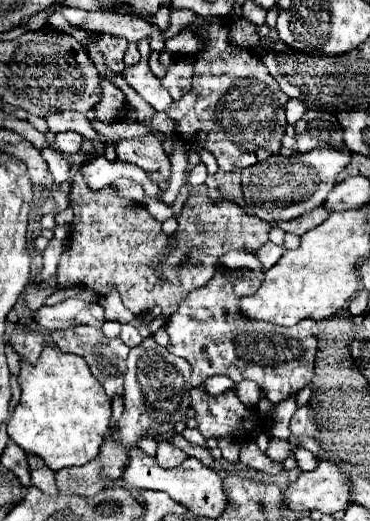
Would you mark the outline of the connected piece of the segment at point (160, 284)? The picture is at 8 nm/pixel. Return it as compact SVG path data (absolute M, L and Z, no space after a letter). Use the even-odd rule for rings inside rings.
M77 171L71 181L69 203L75 209L71 223L73 235L59 261L57 285L69 287L73 283L81 283L99 295L109 295L111 289L117 289L123 305L135 315L159 305L163 313L167 313L161 329L165 329L169 313L177 309L187 293L207 285L217 273L229 275L233 271L243 271L223 267L219 259L225 253L257 253L257 249L269 241L271 229L269 221L245 213L237 203L187 201L187 209L183 209L181 217L177 217L177 231L167 235L161 231L159 221L151 219L139 203L121 199L113 185L99 191L89 189L81 171ZM171 241L175 241L173 251L167 249Z

